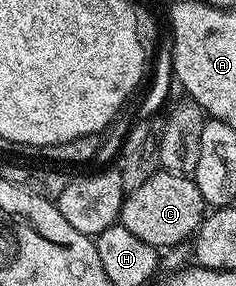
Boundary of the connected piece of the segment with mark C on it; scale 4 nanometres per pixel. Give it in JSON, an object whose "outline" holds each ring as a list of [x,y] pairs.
{"outline":[[[157,171],[139,188],[127,192],[126,198],[122,200],[118,221],[128,227],[132,235],[144,239],[144,243],[165,251],[189,242],[202,225],[202,219],[207,212],[206,200],[204,195],[200,195],[200,187],[196,187],[193,176]]]}

